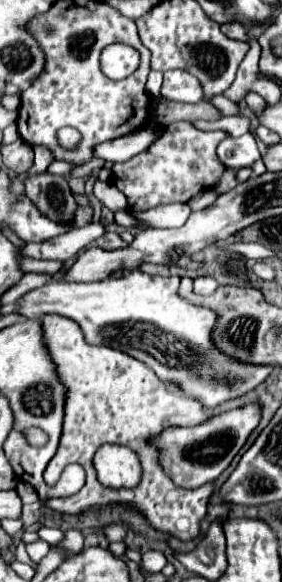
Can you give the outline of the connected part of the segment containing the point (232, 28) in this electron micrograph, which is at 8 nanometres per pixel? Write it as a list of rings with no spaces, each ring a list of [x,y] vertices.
[[[229,22],[221,26],[221,32],[233,40],[247,40],[247,28],[241,22]]]

